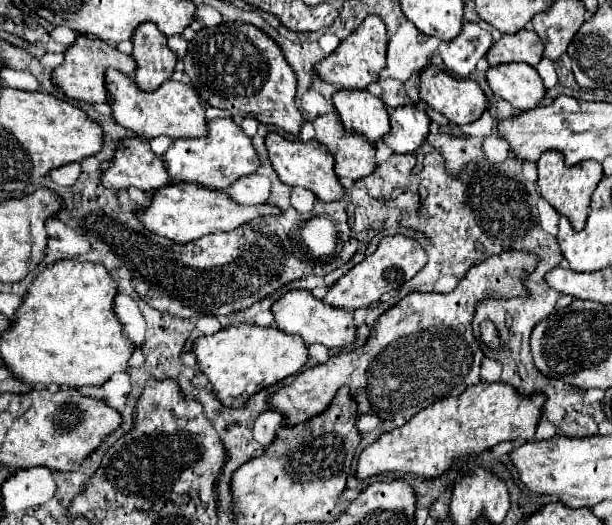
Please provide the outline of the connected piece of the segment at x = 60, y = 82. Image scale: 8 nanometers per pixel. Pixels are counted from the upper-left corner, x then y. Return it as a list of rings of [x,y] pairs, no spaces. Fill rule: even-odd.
[[[77,34],[75,42],[65,50],[65,60],[53,70],[53,82],[63,90],[67,98],[73,100],[85,100],[89,104],[93,102],[109,102],[107,90],[105,90],[105,70],[115,68],[123,74],[133,74],[135,72],[135,60],[129,54],[121,54],[117,48],[109,46],[103,40],[95,40],[83,34]]]

